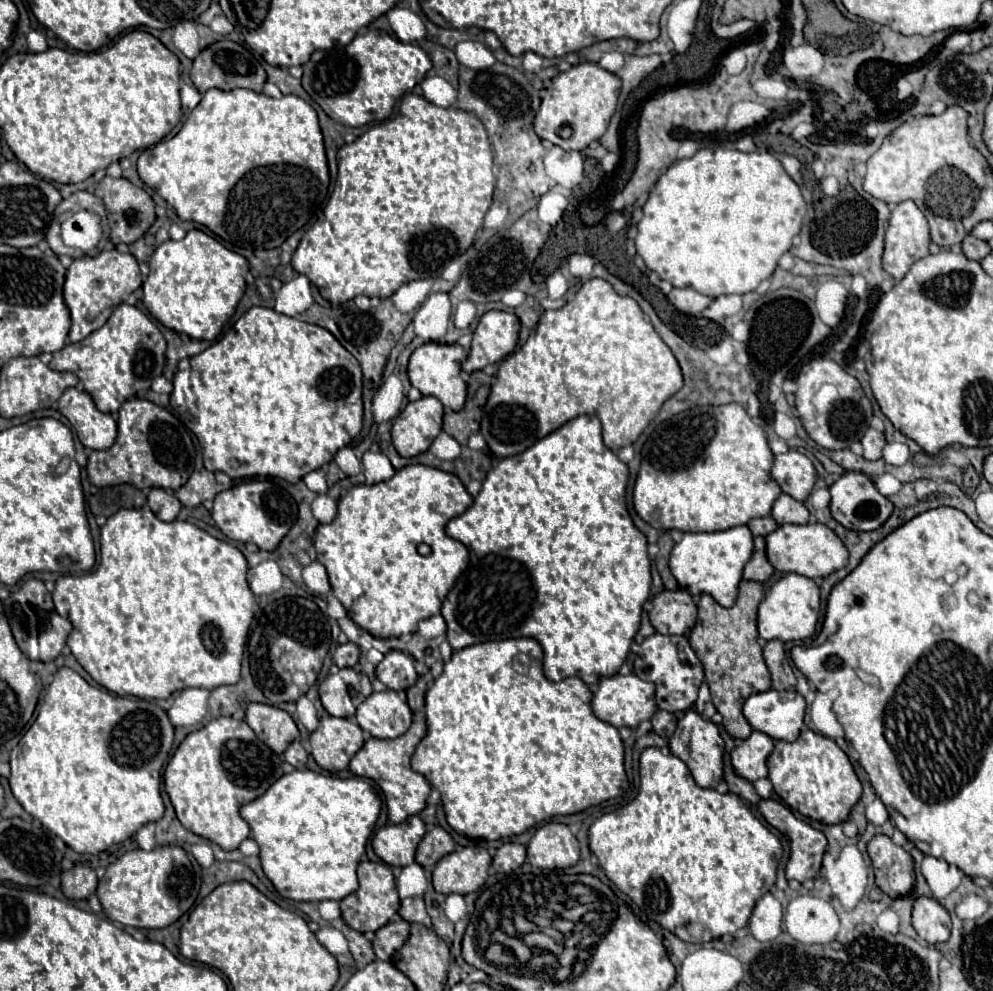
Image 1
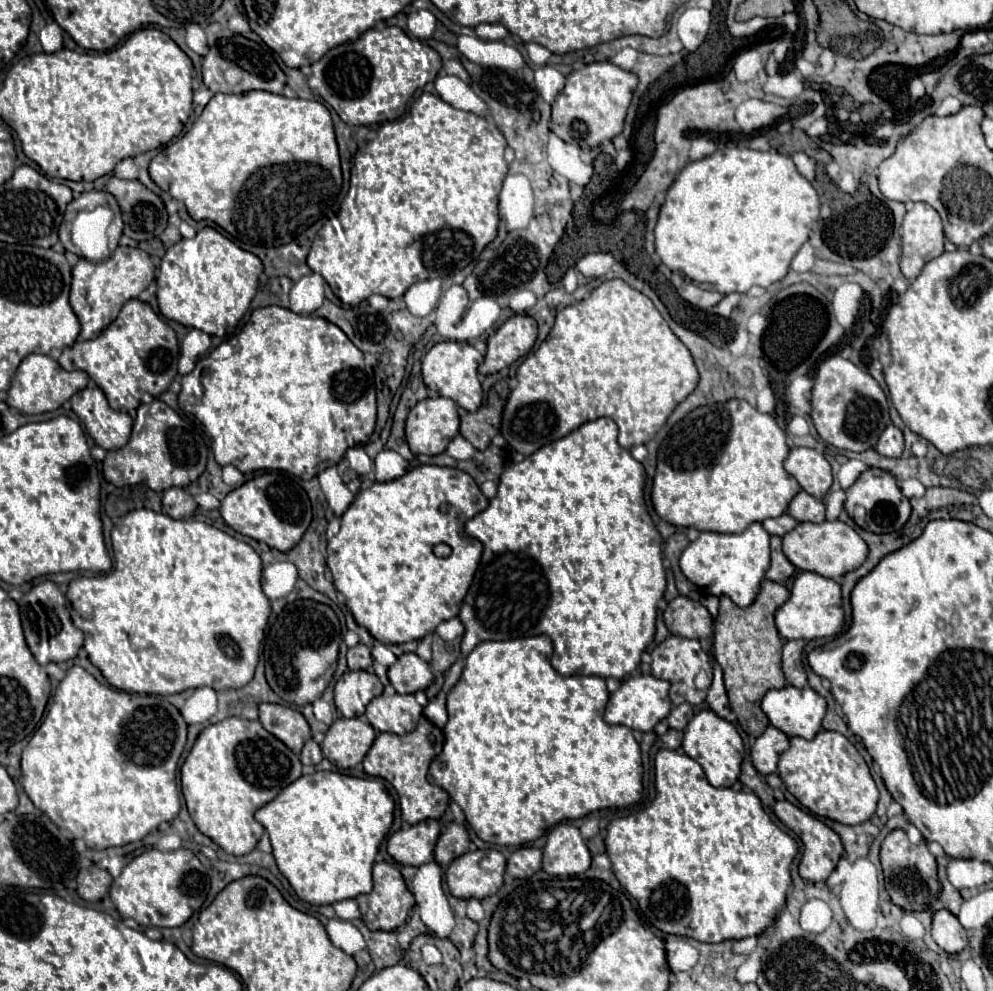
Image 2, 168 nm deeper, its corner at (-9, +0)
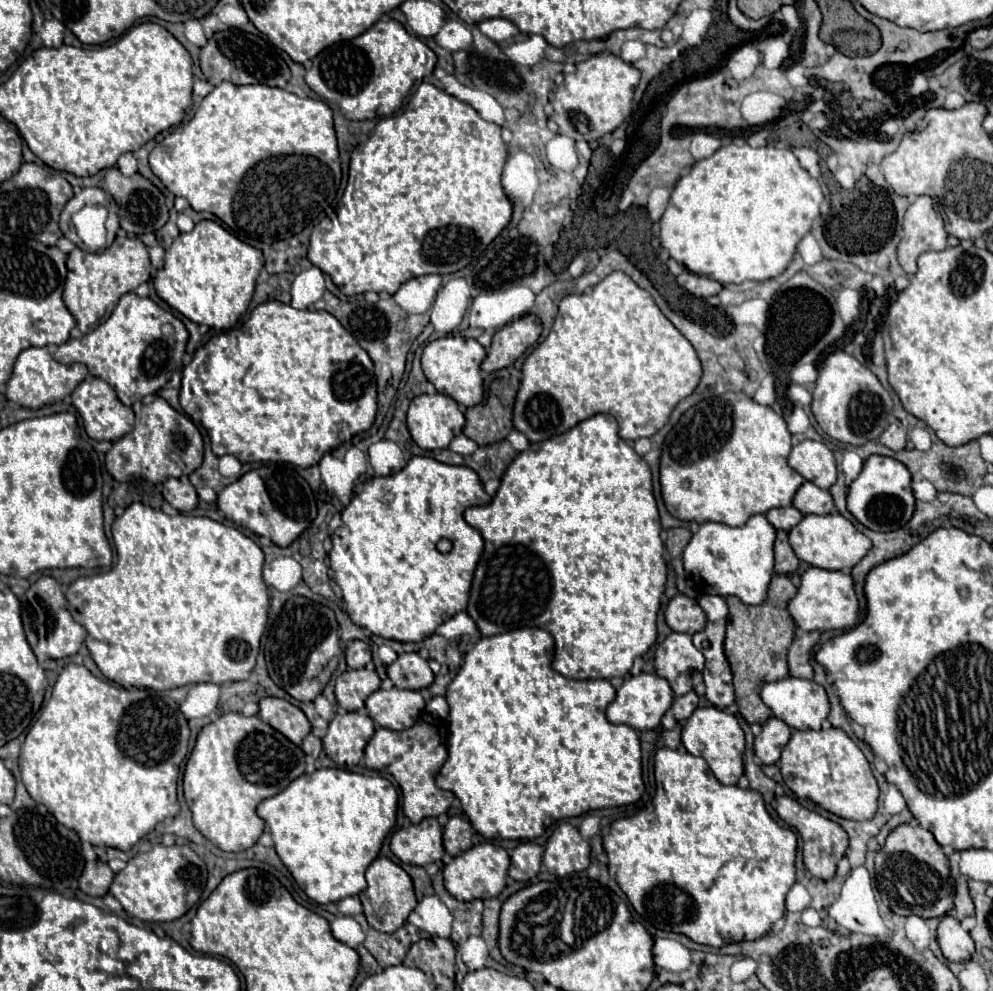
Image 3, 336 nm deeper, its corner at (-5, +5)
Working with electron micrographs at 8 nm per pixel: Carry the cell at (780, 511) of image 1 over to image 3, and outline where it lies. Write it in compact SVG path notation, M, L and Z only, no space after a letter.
M804 482L792 502L802 514L830 514L834 508L832 494L818 488L814 482Z

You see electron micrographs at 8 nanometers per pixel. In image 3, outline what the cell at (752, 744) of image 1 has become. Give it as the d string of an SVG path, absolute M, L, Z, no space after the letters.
M774 716L768 718L768 722L764 722L762 732L756 736L756 742L754 742L756 756L762 760L762 764L776 764L790 736L792 736L792 728L786 722Z

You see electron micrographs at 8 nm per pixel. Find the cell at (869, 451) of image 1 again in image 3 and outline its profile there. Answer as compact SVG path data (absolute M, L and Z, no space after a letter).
M894 420L880 436L880 442L892 450L902 450L906 446L906 428L898 420Z

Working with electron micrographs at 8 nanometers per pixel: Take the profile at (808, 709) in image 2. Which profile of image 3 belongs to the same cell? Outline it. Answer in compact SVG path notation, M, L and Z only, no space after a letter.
M782 678L778 682L766 682L762 686L762 700L764 704L774 712L776 718L784 720L790 728L794 730L820 730L822 722L826 720L830 712L830 702L824 686L816 684L814 680L804 680L804 678Z

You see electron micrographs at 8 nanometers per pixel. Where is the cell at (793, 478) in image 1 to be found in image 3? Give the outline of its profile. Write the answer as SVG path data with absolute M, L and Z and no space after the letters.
M804 440L796 444L788 458L790 468L800 472L806 480L814 482L818 488L830 488L836 482L836 458L824 442Z

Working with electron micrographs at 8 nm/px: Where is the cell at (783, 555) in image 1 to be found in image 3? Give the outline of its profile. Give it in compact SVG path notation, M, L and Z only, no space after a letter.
M842 514L804 516L802 522L790 530L790 544L802 562L826 570L850 570L872 548L872 542Z

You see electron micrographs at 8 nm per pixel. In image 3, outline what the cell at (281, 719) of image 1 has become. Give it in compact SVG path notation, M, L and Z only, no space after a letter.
M266 696L260 700L258 716L294 744L302 744L304 736L310 734L312 728L308 718L298 706L274 696Z

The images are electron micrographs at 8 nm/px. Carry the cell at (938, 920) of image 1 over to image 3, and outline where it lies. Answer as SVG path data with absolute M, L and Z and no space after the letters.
M944 916L938 926L938 944L950 962L966 962L974 956L974 942L970 934L952 916Z

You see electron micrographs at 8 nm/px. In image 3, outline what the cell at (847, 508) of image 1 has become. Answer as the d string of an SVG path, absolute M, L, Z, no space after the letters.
M874 454L864 462L860 476L850 484L848 510L854 514L858 522L862 522L870 530L876 532L898 530L904 524L908 524L908 520L914 516L916 500L910 486L912 486L912 474L902 462Z

